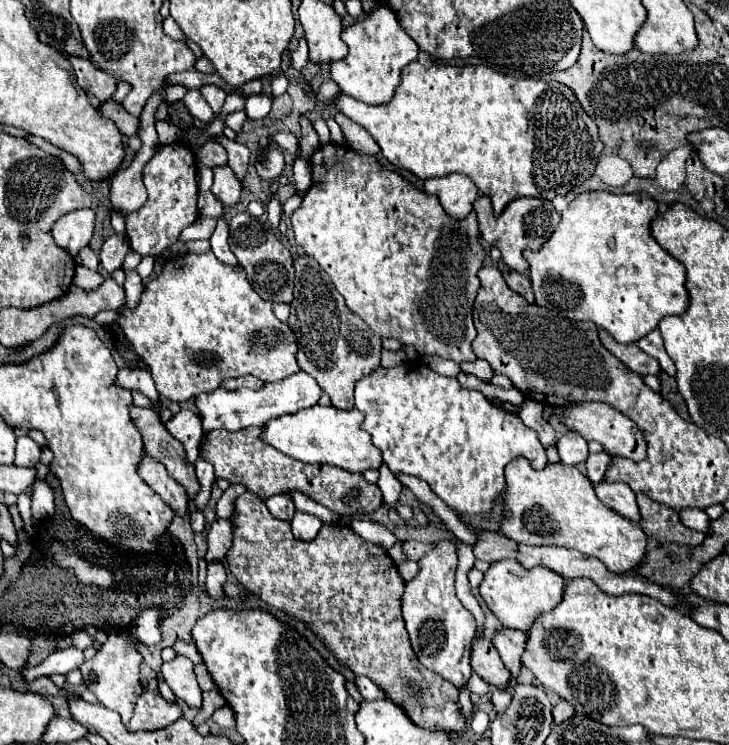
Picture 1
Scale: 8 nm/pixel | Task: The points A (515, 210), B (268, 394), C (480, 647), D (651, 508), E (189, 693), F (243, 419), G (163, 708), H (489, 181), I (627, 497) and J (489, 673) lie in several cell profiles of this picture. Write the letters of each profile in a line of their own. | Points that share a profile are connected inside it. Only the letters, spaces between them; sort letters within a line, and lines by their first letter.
A
B F
C J
D
E
G
H
I

